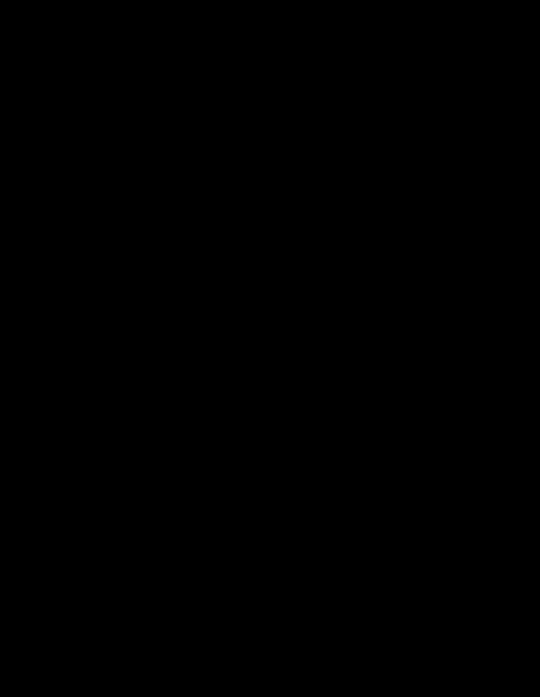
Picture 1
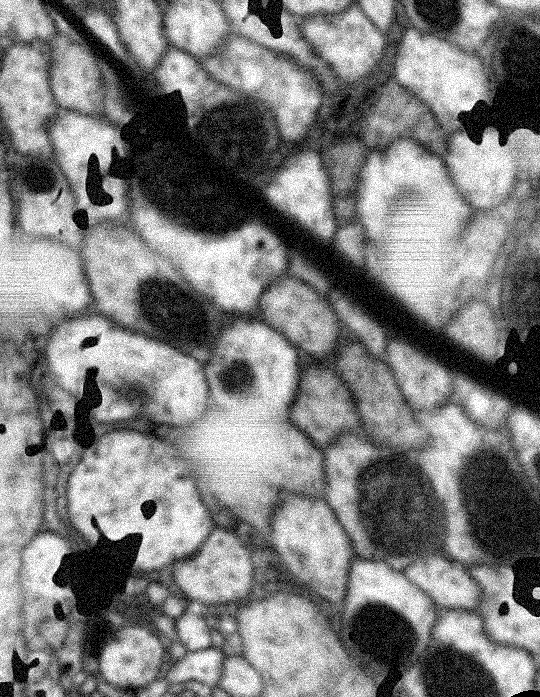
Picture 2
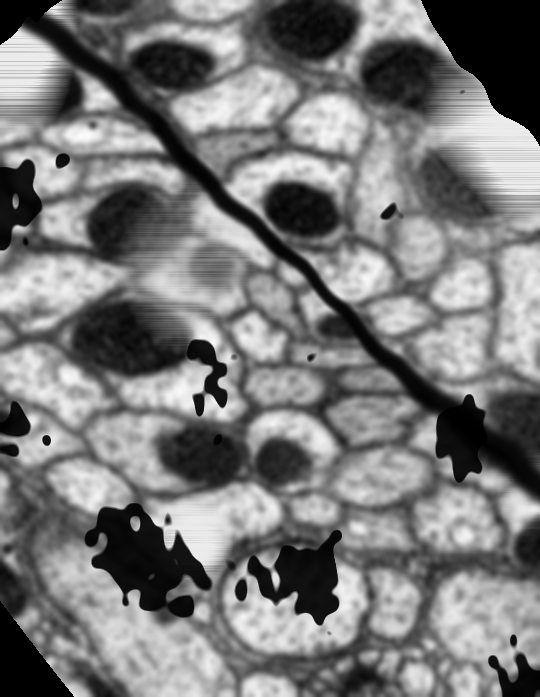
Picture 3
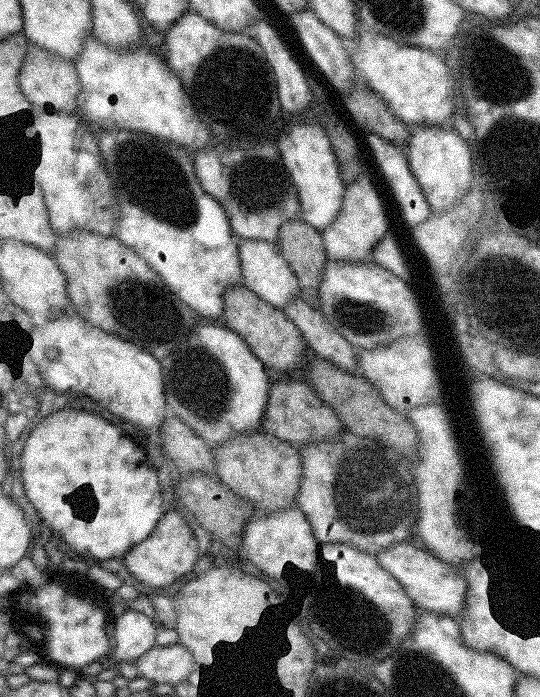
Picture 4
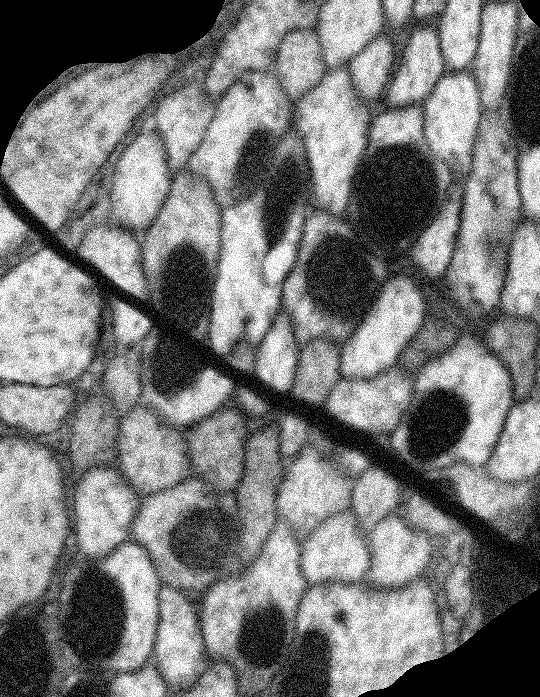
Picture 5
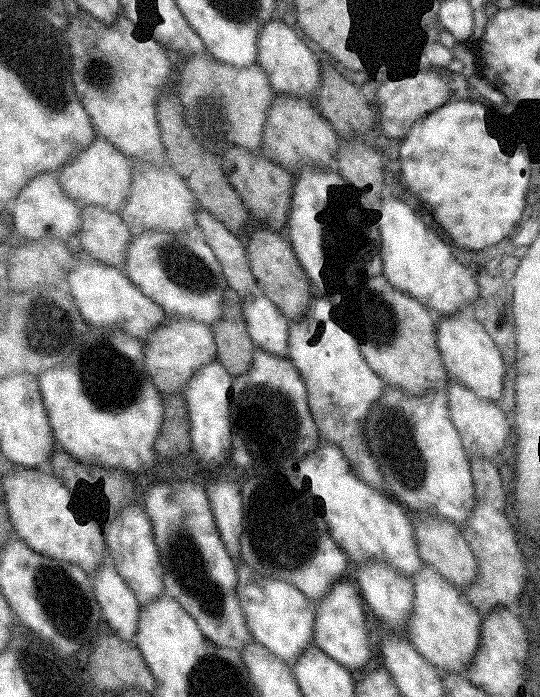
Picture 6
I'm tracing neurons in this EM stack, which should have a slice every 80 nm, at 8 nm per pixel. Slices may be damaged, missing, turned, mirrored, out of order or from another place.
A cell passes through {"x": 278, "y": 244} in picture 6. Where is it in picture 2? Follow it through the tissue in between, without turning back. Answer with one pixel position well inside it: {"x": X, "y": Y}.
{"x": 286, "y": 303}

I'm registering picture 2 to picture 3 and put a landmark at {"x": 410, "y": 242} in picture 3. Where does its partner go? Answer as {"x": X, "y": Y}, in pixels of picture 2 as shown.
{"x": 476, "y": 340}

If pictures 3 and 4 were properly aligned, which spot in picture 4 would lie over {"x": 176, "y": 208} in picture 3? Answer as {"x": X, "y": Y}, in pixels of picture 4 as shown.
{"x": 272, "y": 109}

